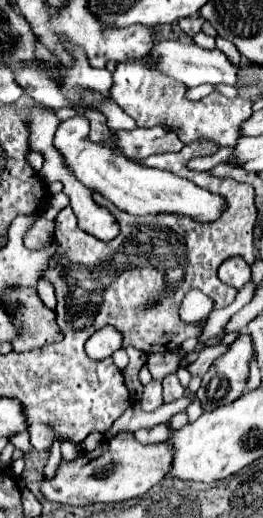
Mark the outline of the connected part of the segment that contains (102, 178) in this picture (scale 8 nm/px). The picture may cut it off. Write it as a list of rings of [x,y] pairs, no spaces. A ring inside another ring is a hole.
[[[74,116],[64,122],[60,122],[54,135],[53,145],[64,156],[66,168],[80,180],[86,188],[92,192],[102,194],[106,200],[110,200],[114,206],[118,206],[124,212],[130,212],[134,216],[146,216],[146,214],[182,214],[186,218],[198,220],[198,222],[212,222],[222,216],[226,210],[226,200],[218,194],[212,194],[200,186],[196,186],[190,180],[184,180],[172,172],[162,172],[156,168],[142,166],[138,162],[116,158],[114,150],[104,142],[94,144],[88,142],[88,120],[84,116]]]

